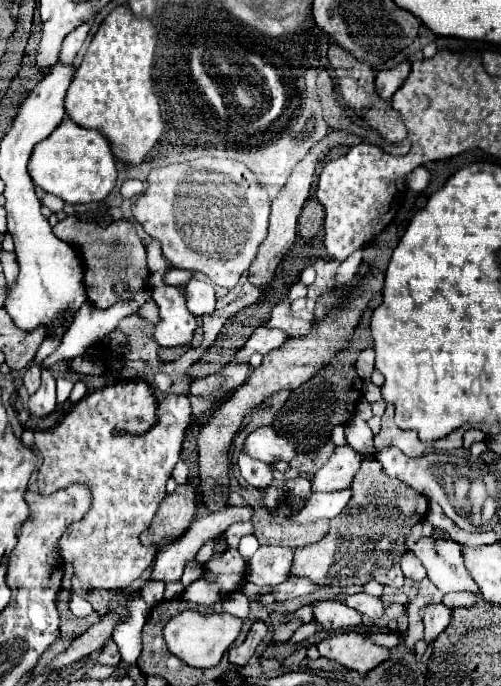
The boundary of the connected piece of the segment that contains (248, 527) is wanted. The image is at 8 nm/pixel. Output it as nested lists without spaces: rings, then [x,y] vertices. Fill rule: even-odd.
[[[238,522],[238,524],[232,524],[228,530],[226,530],[226,544],[236,548],[240,538],[246,536],[246,534],[252,534],[254,532],[254,524],[252,522]]]

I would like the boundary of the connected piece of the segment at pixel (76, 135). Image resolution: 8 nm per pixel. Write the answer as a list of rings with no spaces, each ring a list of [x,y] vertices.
[[[64,118],[48,138],[34,146],[28,170],[34,184],[70,204],[104,200],[116,186],[118,176],[110,140],[104,134],[98,134],[98,130],[80,128],[70,118]]]

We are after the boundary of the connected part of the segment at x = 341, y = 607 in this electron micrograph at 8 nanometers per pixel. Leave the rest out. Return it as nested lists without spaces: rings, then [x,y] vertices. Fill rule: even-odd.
[[[324,600],[314,604],[314,618],[324,630],[344,630],[362,622],[362,614],[340,600]]]

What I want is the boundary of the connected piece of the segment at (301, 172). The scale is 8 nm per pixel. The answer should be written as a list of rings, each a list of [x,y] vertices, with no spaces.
[[[330,132],[326,138],[322,138],[322,140],[308,152],[308,156],[306,156],[304,160],[300,160],[300,162],[294,166],[294,170],[292,170],[292,174],[290,174],[286,186],[284,186],[284,188],[280,190],[280,194],[272,200],[272,214],[270,214],[268,236],[266,236],[266,240],[262,242],[260,252],[258,252],[258,256],[256,256],[256,274],[252,276],[256,286],[264,286],[264,284],[268,284],[268,282],[272,280],[278,262],[282,260],[282,256],[284,256],[284,254],[290,250],[290,246],[294,244],[294,240],[296,240],[298,216],[300,216],[300,210],[302,210],[304,202],[306,202],[308,196],[310,196],[312,176],[314,176],[316,164],[322,160],[322,154],[324,154],[326,150],[334,148],[334,146],[356,146],[356,144],[360,144],[360,142],[362,142],[360,136],[350,136],[348,132]]]

